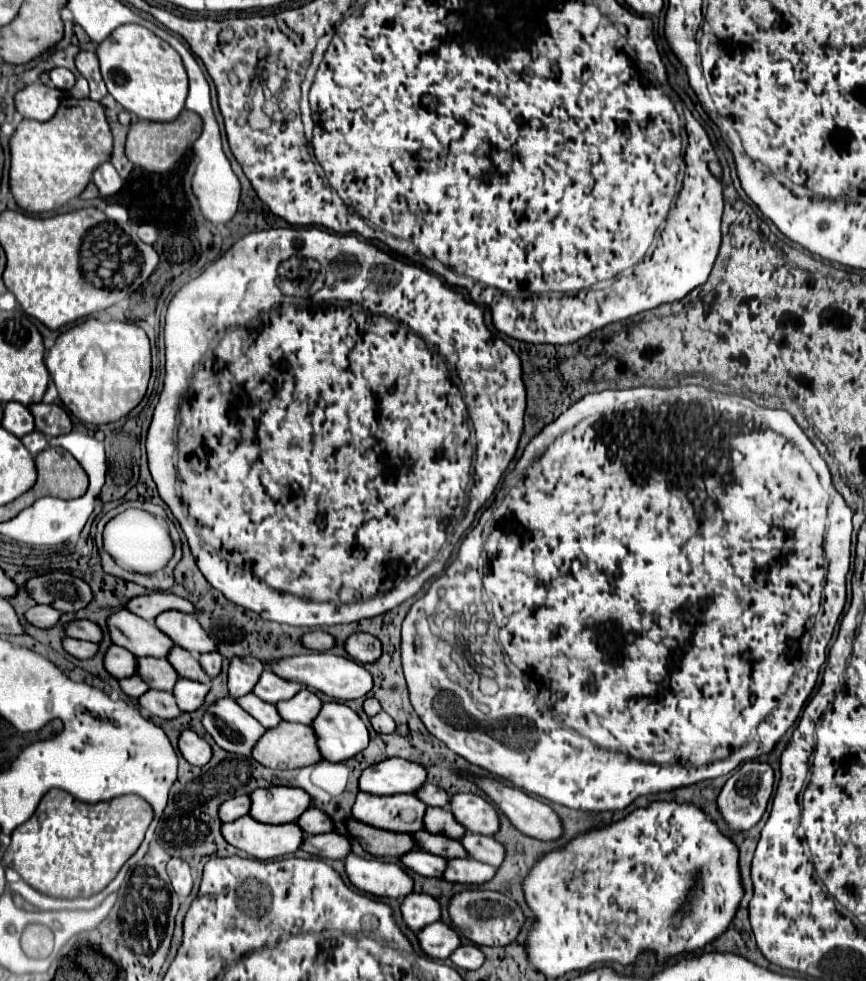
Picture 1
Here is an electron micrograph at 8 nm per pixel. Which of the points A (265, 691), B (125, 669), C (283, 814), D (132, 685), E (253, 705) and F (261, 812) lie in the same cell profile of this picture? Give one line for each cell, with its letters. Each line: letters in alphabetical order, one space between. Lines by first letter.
A
B
C F
D
E

